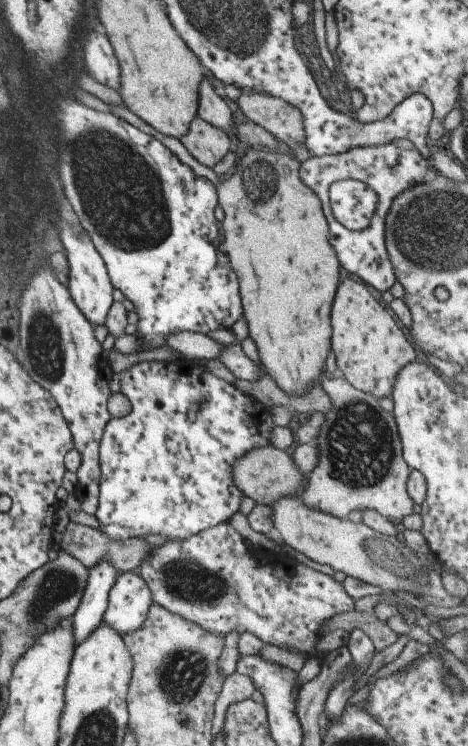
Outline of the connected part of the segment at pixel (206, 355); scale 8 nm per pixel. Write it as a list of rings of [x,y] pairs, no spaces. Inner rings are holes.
[[[192,331],[170,333],[165,338],[165,344],[182,353],[183,358],[197,362],[218,359],[226,348],[208,335]]]

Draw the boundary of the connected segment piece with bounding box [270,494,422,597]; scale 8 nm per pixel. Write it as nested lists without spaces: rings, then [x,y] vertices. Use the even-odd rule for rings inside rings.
[[[300,494],[294,497],[284,497],[270,505],[273,508],[273,526],[282,535],[285,544],[302,552],[304,556],[319,562],[328,564],[336,572],[344,572],[347,577],[361,580],[363,583],[380,588],[384,593],[398,592],[404,590],[416,593],[420,590],[421,581],[410,582],[402,580],[400,576],[392,574],[388,568],[378,566],[372,556],[366,552],[366,540],[380,540],[380,533],[362,523],[351,523],[347,518],[339,519],[334,515],[317,511],[307,507],[301,500]]]

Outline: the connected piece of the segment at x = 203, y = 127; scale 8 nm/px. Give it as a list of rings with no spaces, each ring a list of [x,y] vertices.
[[[198,114],[190,123],[189,131],[179,140],[196,160],[211,168],[230,152],[226,131],[207,123]]]

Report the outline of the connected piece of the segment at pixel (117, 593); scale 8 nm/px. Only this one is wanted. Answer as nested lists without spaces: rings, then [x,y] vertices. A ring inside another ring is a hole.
[[[138,570],[120,573],[111,588],[103,621],[124,636],[144,624],[152,603],[150,587]]]

